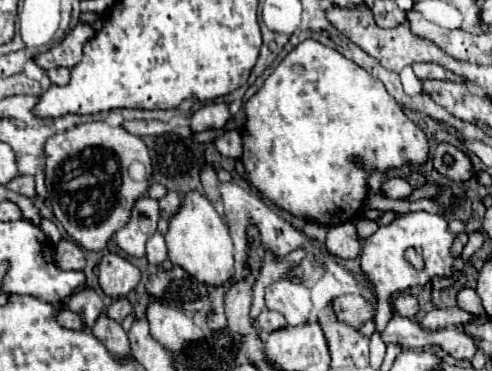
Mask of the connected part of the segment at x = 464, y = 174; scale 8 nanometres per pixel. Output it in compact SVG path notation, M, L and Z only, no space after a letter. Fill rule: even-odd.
M438 144L436 148L436 154L434 154L434 168L442 174L442 176L448 176L452 180L468 180L474 172L472 172L472 164L470 164L470 158L458 150L456 146L452 144ZM450 154L454 158L454 164L448 166L444 162L444 156Z

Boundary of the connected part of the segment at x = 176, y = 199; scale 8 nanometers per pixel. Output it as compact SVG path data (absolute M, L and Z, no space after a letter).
M168 192L164 198L160 198L158 200L160 202L160 216L164 218L164 220L170 220L170 216L178 210L178 206L180 206L180 196L176 194L176 192Z

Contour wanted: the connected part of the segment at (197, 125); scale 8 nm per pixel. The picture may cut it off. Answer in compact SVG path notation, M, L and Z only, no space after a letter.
M220 102L220 104L208 104L202 106L198 112L192 114L190 118L190 128L194 132L204 132L204 130L218 130L224 128L224 124L232 118L228 104Z

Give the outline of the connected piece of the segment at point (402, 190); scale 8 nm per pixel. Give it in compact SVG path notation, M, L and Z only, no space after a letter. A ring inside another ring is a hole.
M388 178L382 182L380 190L386 198L408 198L414 188L404 178Z

